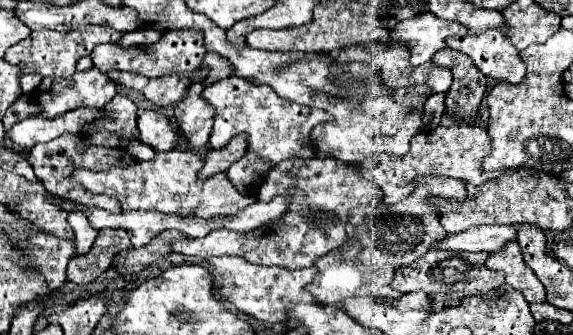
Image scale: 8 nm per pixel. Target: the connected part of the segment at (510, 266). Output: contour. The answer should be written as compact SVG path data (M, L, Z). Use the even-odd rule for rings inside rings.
M509 241L505 243L503 249L489 253L485 265L493 271L503 271L505 281L517 291L521 291L529 303L545 301L545 287L533 275L533 271L525 265L519 245L515 241Z

